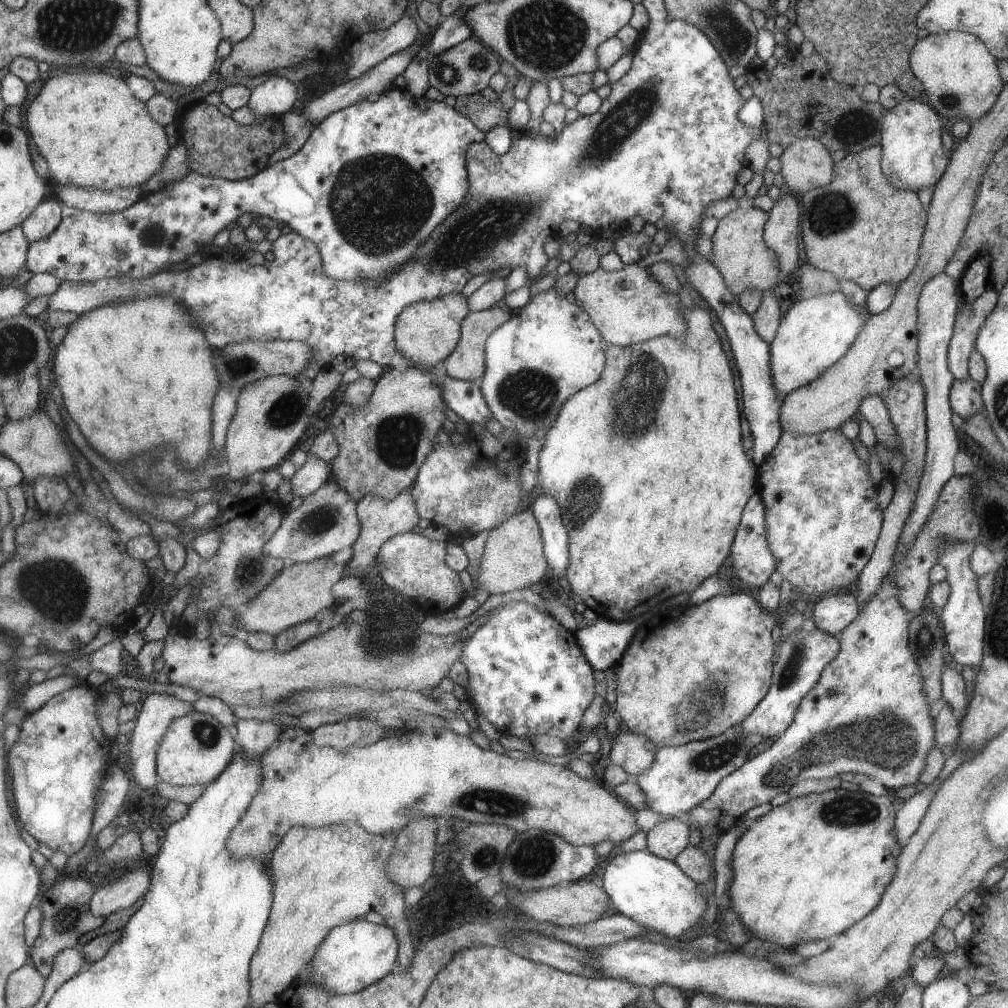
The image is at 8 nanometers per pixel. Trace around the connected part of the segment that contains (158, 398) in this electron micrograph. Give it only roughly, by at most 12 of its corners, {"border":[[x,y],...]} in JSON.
{"border":[[170,295],[68,325],[50,370],[125,464],[211,447],[212,347]]}

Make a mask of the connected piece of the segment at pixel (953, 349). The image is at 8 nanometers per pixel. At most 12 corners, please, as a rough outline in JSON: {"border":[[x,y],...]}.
{"border":[[991,287],[954,316],[946,359],[953,379],[968,380],[968,356],[998,292]]}

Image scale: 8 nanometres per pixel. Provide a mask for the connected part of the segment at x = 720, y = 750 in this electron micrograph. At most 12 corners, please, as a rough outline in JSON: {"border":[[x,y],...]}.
{"border":[[720,735],[658,748],[631,777],[647,809],[673,816],[740,768],[749,744]]}

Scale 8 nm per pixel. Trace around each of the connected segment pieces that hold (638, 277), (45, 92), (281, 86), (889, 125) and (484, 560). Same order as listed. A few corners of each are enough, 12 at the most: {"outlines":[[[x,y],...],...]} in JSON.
{"outlines":[[[636,264],[597,267],[574,300],[609,345],[681,337],[683,293]],[[78,69],[26,112],[54,183],[137,187],[169,148],[128,82]],[[271,76],[250,90],[255,116],[281,118],[293,111],[293,82]],[[903,98],[881,119],[880,169],[916,194],[951,152],[929,105]],[[529,506],[488,532],[476,589],[538,586],[547,572]]]}

